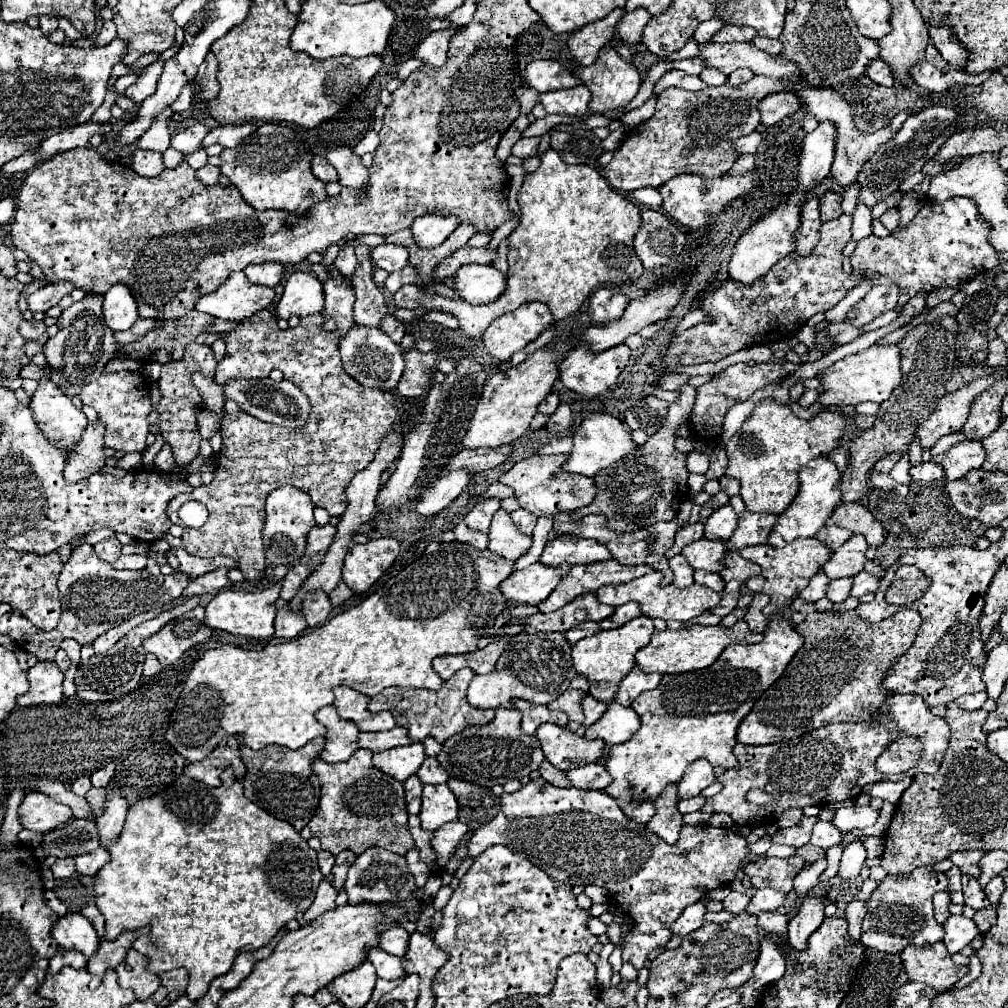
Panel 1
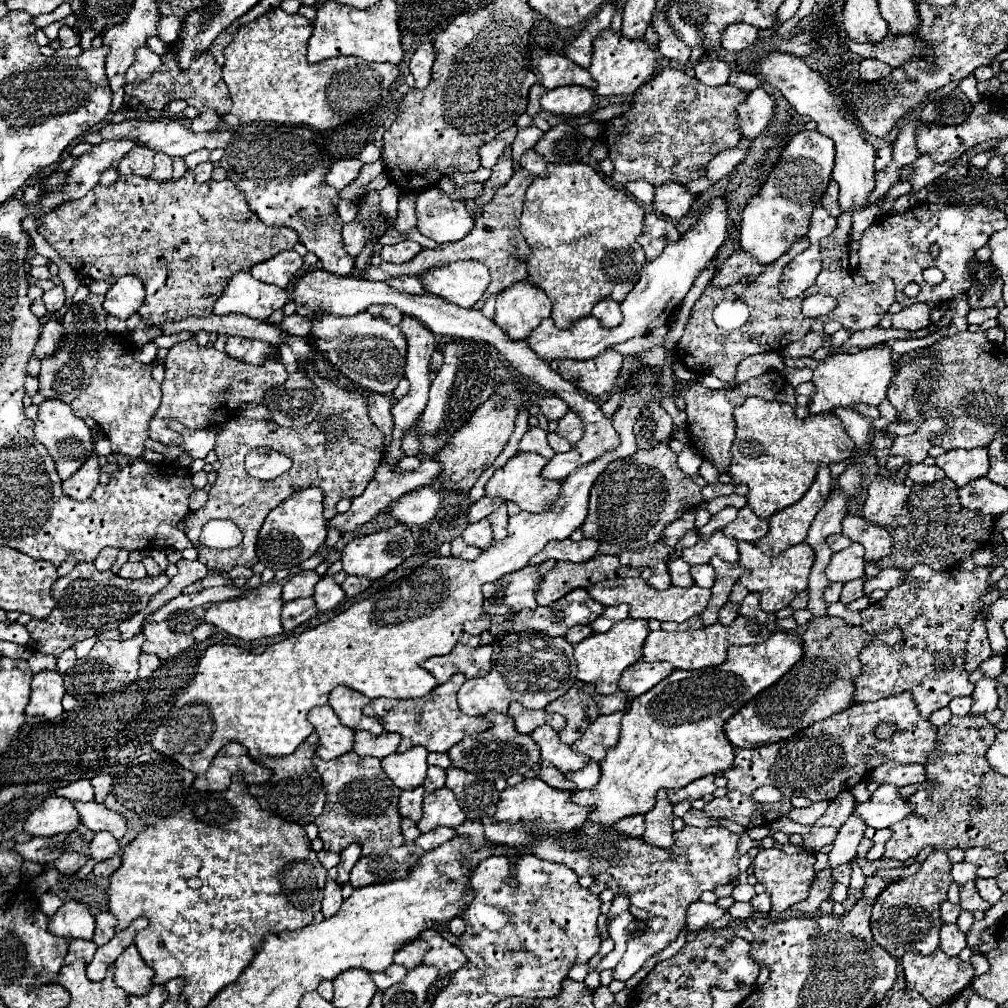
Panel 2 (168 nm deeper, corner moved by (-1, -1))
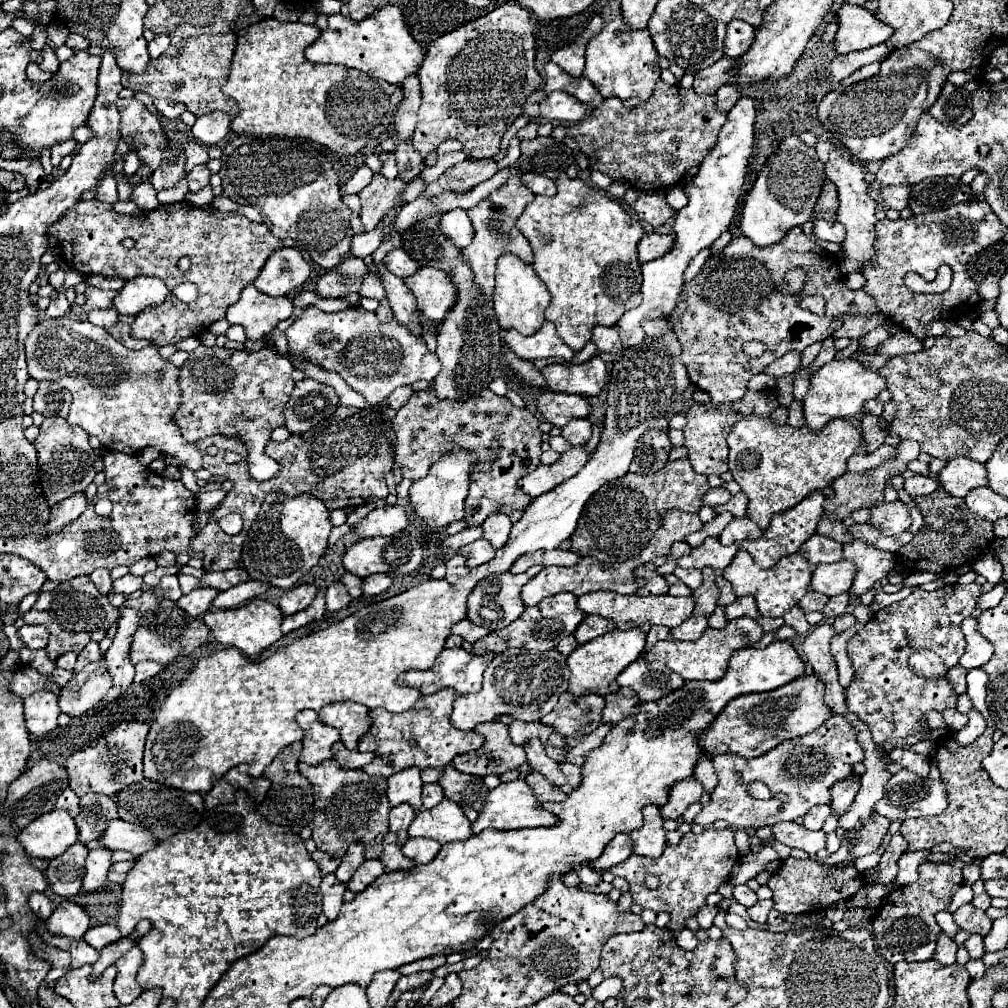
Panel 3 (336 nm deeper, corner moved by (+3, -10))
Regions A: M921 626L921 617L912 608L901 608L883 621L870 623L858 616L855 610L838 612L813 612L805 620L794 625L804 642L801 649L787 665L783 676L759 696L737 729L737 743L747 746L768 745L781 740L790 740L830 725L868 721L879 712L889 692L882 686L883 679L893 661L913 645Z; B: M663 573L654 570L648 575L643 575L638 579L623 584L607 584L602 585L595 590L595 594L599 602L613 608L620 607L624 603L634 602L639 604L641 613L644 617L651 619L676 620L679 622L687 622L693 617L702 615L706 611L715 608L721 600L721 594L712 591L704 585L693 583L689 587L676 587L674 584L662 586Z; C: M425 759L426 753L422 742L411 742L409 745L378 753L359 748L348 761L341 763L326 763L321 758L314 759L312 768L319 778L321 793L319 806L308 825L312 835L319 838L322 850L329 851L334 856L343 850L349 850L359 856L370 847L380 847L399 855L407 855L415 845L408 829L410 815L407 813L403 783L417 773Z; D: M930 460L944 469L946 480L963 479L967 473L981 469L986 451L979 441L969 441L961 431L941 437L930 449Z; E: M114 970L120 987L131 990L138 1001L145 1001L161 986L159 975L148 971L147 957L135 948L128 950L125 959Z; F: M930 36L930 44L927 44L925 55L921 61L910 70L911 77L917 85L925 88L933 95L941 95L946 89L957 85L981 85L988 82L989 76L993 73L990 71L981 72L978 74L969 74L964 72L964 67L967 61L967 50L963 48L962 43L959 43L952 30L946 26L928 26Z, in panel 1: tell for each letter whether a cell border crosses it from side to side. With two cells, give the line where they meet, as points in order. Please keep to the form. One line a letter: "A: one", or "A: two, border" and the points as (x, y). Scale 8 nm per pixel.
A: one
B: one
C: two, border (374, 753), (371, 758), (372, 762), (380, 770), (402, 783)
D: two, border (966, 440), (962, 440), (944, 452), (931, 457)
E: one
F: two, border (930, 44), (940, 52), (940, 55), (948, 63), (963, 70)

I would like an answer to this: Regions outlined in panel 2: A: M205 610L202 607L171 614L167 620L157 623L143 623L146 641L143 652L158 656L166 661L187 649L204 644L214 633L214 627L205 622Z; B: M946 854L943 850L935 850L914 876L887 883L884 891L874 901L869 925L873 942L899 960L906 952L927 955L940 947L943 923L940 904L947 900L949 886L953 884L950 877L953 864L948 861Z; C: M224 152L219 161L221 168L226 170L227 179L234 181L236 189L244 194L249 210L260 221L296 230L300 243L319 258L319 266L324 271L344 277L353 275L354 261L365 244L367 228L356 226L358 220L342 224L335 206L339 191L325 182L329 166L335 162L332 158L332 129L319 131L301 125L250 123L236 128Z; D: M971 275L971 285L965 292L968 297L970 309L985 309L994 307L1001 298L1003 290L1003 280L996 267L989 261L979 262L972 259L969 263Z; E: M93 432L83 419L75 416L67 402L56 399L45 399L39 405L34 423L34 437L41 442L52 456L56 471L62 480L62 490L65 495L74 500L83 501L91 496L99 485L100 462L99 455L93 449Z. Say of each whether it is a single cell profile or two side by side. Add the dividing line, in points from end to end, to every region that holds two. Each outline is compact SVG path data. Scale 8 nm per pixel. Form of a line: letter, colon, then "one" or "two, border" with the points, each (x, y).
A: one
B: one
C: two, border (343, 225), (341, 227), (343, 249), (350, 258), (354, 259)
D: one
E: two, border (93, 449), (79, 465), (79, 468), (62, 481)

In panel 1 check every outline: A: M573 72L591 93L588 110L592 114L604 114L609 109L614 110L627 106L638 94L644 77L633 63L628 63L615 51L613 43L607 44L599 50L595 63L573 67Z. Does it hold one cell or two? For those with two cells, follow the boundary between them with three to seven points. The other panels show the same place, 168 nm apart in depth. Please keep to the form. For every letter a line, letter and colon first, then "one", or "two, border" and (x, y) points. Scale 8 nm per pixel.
A: one

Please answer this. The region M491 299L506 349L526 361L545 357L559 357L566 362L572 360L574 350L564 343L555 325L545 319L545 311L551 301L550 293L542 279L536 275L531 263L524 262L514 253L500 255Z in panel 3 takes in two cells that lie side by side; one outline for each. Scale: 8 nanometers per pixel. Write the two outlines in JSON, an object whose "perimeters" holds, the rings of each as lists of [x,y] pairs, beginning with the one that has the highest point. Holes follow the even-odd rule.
{"perimeters":[[[[505,253],[498,257],[491,299],[501,330],[515,328],[524,336],[532,335],[542,327],[546,321],[546,308],[551,301],[546,285],[536,275],[532,264],[524,262],[514,253]]],[[[544,321],[542,327],[532,335],[524,336],[515,328],[509,328],[502,331],[502,336],[506,349],[513,351],[522,360],[559,357],[570,362],[574,357],[574,350],[564,343],[550,321]]]]}

